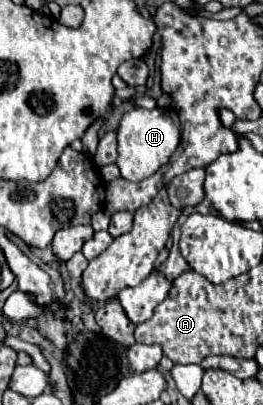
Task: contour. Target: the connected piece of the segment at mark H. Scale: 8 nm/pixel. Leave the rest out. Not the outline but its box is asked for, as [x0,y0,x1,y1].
[116,108,180,182]

